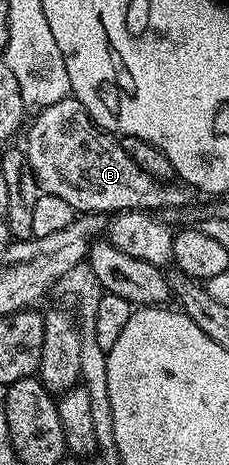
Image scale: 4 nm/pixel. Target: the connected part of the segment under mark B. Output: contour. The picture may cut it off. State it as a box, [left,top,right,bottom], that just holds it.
[25,95,192,214]

